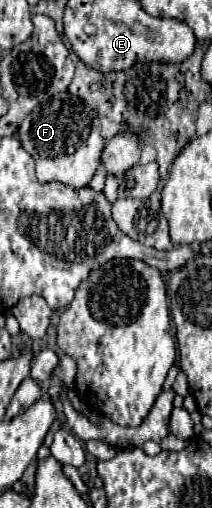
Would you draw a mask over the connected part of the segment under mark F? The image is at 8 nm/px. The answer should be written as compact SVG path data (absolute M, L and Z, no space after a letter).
M60 92L48 102L36 106L24 118L18 136L26 152L36 160L36 176L40 182L58 180L76 190L88 186L96 174L106 144L100 134L100 118L96 110L68 92Z

